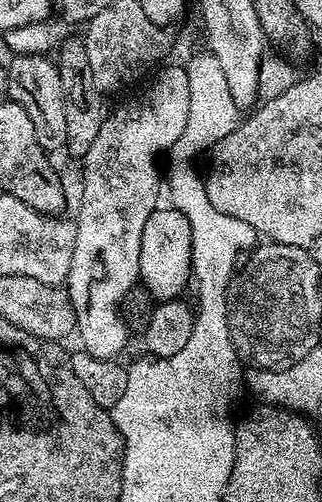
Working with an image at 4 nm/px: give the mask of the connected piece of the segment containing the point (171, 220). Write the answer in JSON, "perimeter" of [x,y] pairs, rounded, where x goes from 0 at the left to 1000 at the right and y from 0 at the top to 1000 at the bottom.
{"perimeter":[[[519,408],[484,416],[447,448],[447,472],[435,480],[429,544],[438,562],[481,598],[537,598],[562,590],[578,562],[596,556],[596,456],[565,422]]]}

